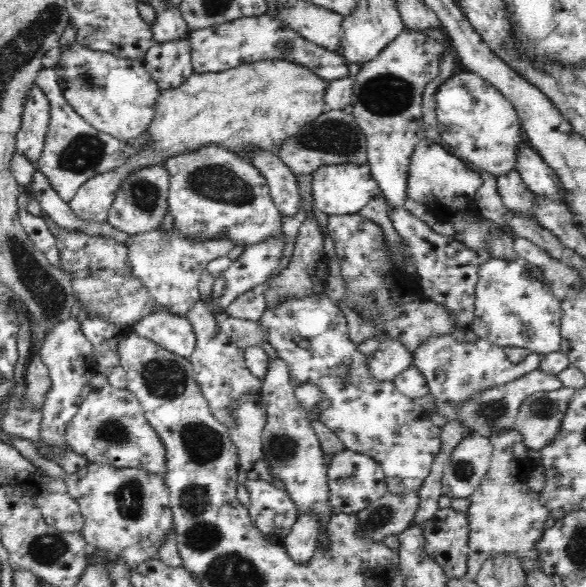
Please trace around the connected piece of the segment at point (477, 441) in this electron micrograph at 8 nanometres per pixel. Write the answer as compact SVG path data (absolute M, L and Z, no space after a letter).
M466 434L450 453L442 477L442 494L450 498L468 498L486 476L492 455L489 438Z

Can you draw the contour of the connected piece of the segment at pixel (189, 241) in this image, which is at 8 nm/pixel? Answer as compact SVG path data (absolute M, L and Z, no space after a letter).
M157 226L157 229L150 229L141 233L129 235L130 244L128 244L128 259L133 273L146 285L146 291L150 291L150 295L156 299L156 304L165 306L170 313L184 317L190 307L193 307L201 299L199 293L199 282L202 272L206 270L207 264L212 260L226 257L229 252L235 247L234 242L228 237L204 237L204 235L180 235L178 229L172 229L172 232L162 230L162 226Z

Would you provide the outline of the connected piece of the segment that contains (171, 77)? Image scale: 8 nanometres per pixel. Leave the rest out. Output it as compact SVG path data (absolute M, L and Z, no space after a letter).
M189 37L152 45L142 61L161 91L182 86L195 73Z

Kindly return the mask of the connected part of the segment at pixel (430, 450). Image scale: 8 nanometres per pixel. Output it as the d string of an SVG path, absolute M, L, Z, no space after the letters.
M326 293L286 298L278 306L266 308L259 321L266 329L268 342L284 361L291 380L316 385L320 391L324 391L325 398L330 400L330 406L321 412L319 421L335 432L346 449L367 454L378 461L384 471L388 491L401 495L401 492L420 490L424 479L430 474L435 456L440 452L441 427L430 420L430 412L417 404L416 400L404 396L393 381L381 382L371 378L370 359L350 341L346 317Z

